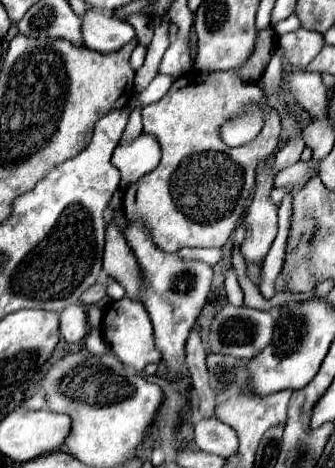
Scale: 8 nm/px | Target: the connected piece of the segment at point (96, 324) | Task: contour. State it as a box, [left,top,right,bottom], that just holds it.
[89,305,103,329]

